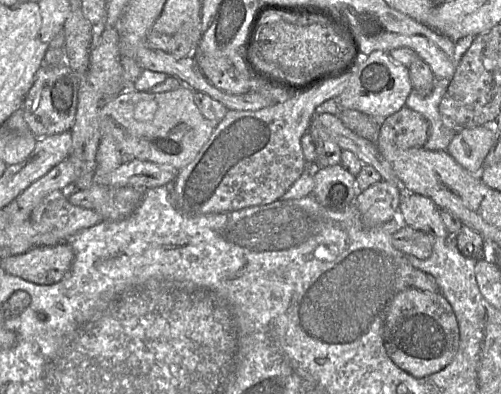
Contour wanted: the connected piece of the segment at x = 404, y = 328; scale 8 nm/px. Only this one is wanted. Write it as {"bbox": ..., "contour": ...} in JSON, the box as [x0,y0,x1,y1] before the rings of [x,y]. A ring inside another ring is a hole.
{"bbox":[383,288,459,378],"contour":[[[407,288],[393,299],[384,322],[383,341],[393,363],[415,378],[441,371],[451,363],[459,346],[455,313],[440,292]]]}

